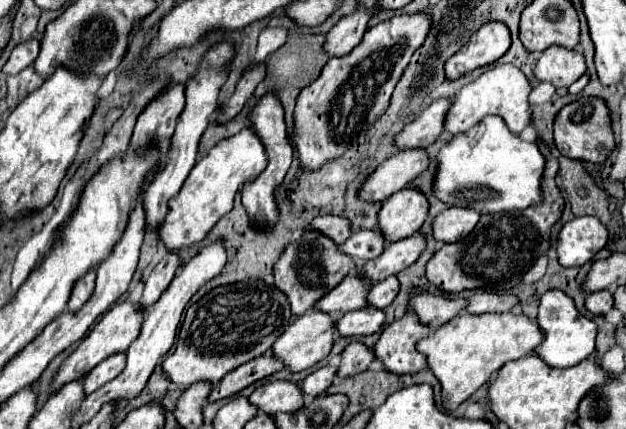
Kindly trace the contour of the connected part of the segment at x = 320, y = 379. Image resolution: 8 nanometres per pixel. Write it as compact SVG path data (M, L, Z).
M324 366L312 374L308 374L302 384L300 384L300 390L306 394L306 396L320 396L326 392L326 388L332 384L336 376L336 368L332 366Z

